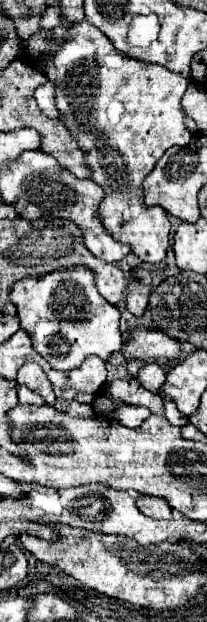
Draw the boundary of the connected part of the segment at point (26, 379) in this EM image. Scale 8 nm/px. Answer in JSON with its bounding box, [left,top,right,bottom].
[17,366,55,404]

